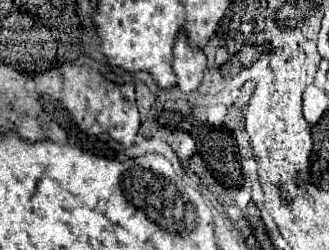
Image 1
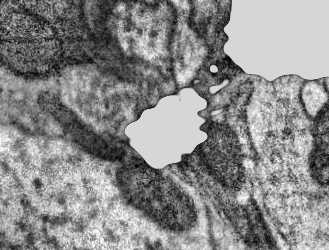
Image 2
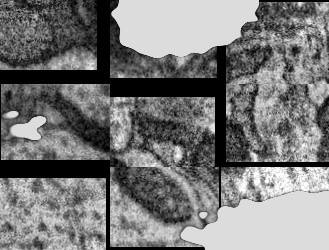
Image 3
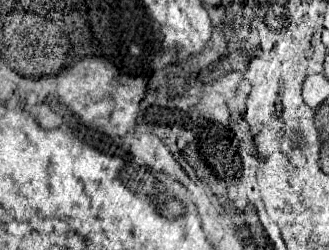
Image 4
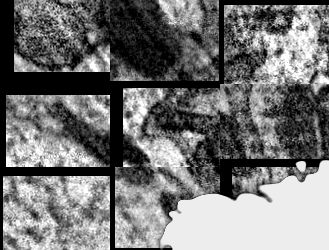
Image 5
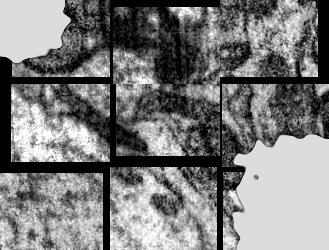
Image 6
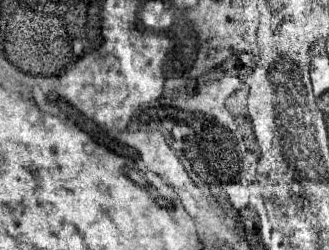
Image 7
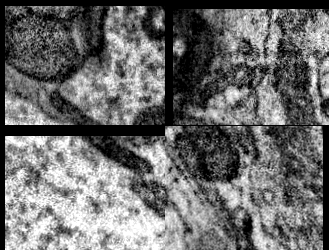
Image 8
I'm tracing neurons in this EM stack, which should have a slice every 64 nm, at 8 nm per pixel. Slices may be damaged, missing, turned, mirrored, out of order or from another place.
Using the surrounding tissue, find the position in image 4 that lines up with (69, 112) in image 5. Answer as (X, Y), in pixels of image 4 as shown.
(63, 101)

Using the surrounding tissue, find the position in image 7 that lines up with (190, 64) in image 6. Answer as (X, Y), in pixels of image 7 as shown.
(187, 58)

